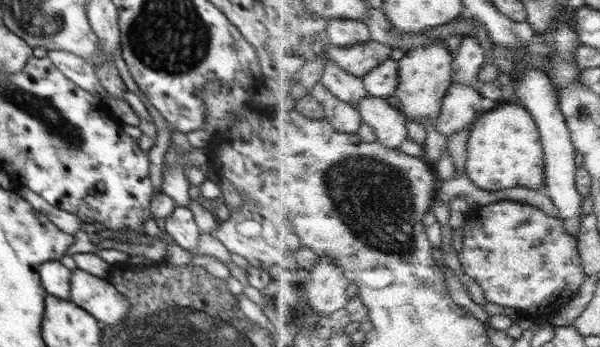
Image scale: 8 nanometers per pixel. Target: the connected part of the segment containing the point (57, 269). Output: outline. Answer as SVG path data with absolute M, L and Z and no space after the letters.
M46 261L38 268L42 287L47 295L70 300L72 271L60 261Z

